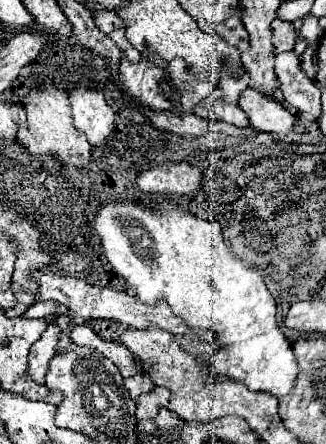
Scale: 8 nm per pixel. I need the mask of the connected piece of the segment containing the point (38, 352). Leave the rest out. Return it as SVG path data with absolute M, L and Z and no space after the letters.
M49 322L43 336L31 346L31 352L29 352L29 376L33 380L37 380L37 384L45 382L45 372L49 368L49 362L57 354L59 336L61 336L61 328L57 328L57 324Z

